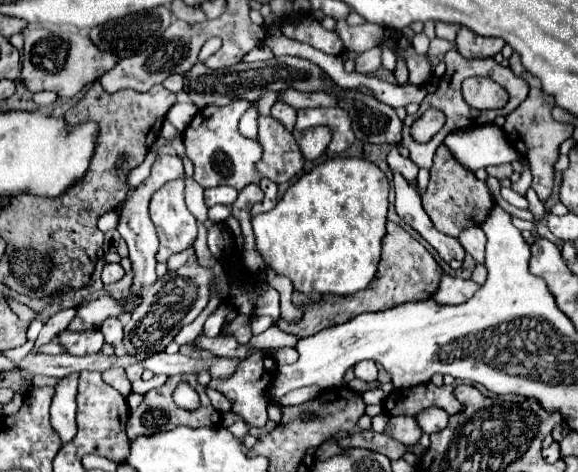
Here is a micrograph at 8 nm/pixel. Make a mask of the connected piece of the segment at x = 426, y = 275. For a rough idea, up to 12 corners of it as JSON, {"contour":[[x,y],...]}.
{"contour":[[389,221],[365,291],[321,297],[277,327],[307,337],[365,311],[429,299],[443,269]]}

